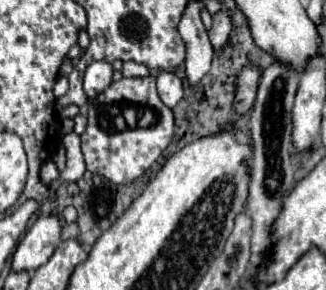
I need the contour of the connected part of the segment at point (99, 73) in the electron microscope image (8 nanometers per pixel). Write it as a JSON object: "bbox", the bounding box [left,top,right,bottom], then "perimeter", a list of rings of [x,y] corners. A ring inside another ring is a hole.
{"bbox":[84,62,114,100],"perimeter":[[[92,62],[84,72],[84,92],[88,100],[94,100],[102,90],[106,90],[112,84],[114,68],[108,62]]]}

